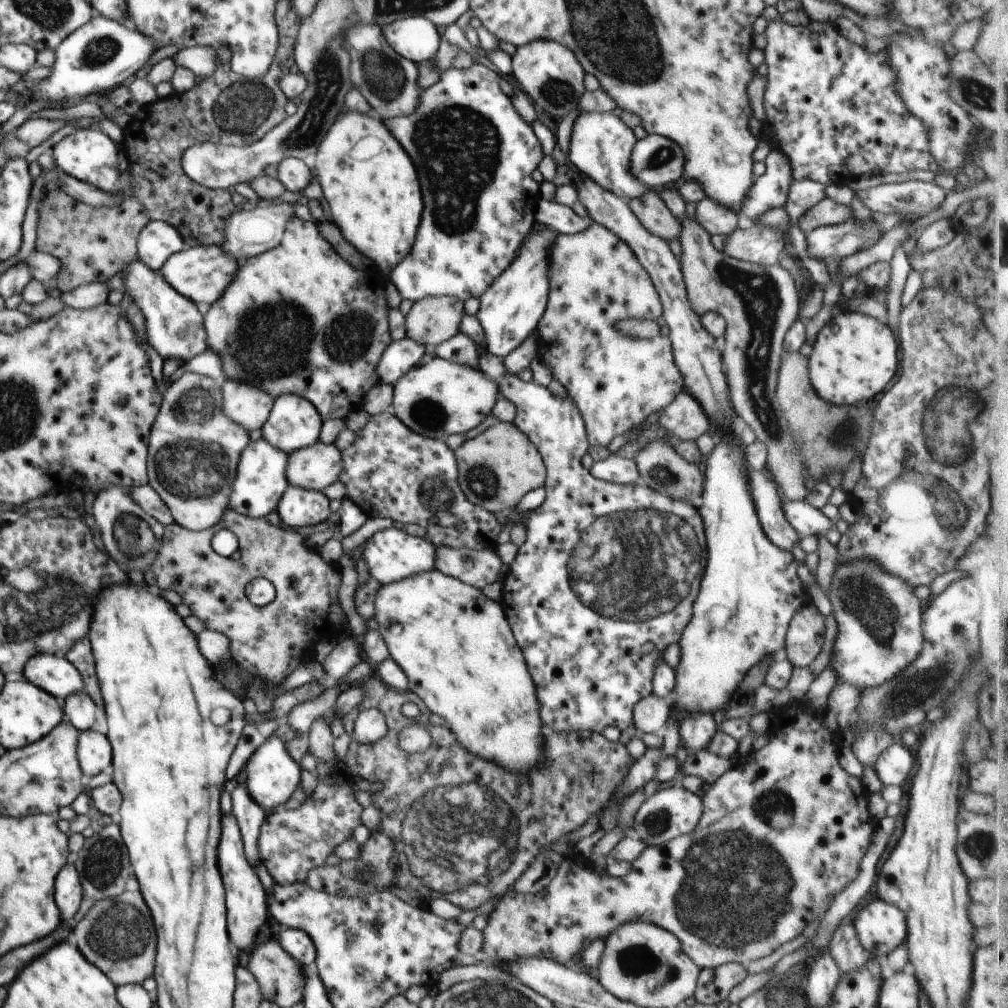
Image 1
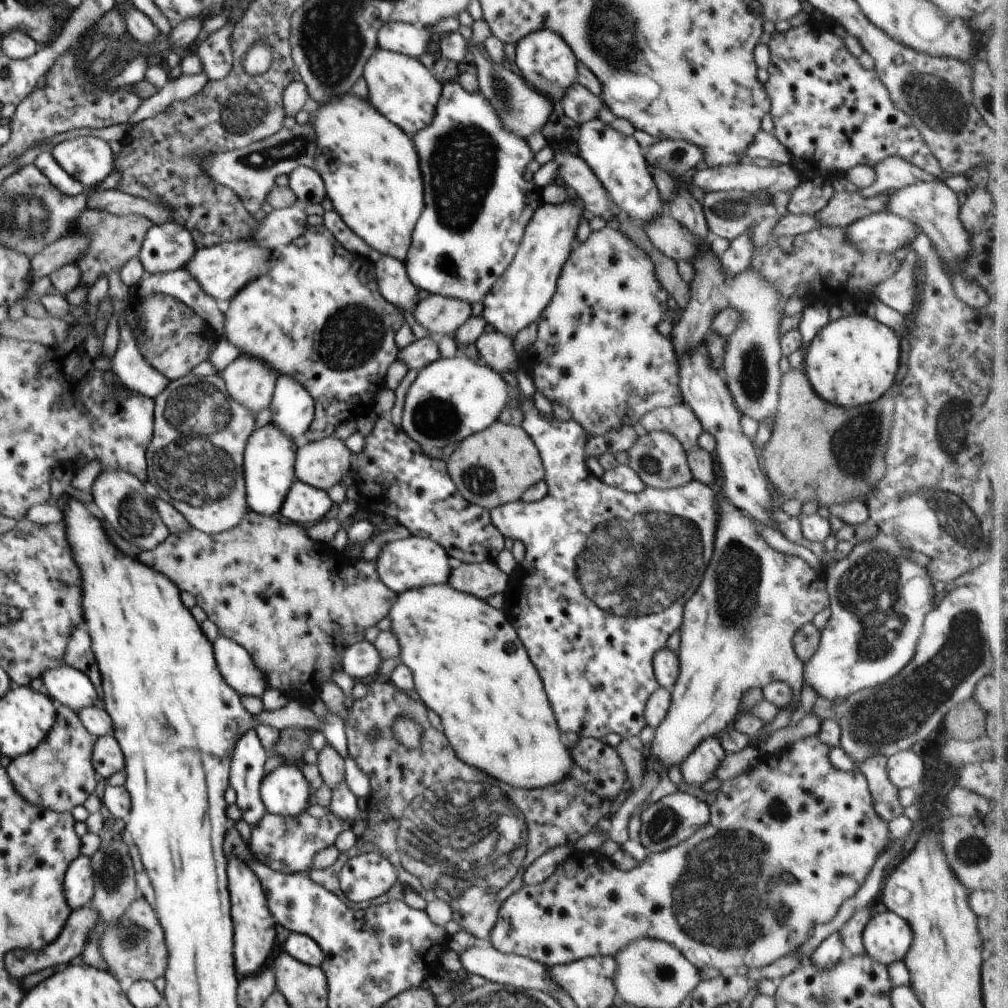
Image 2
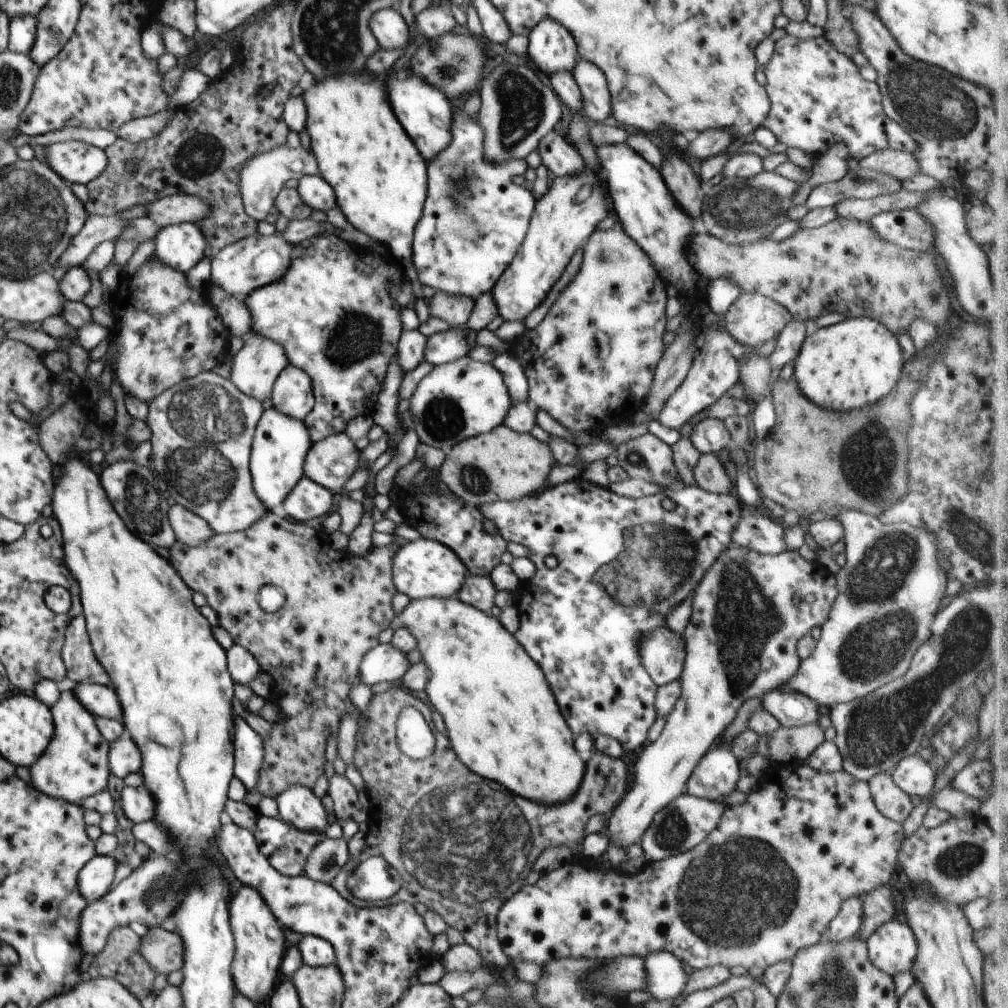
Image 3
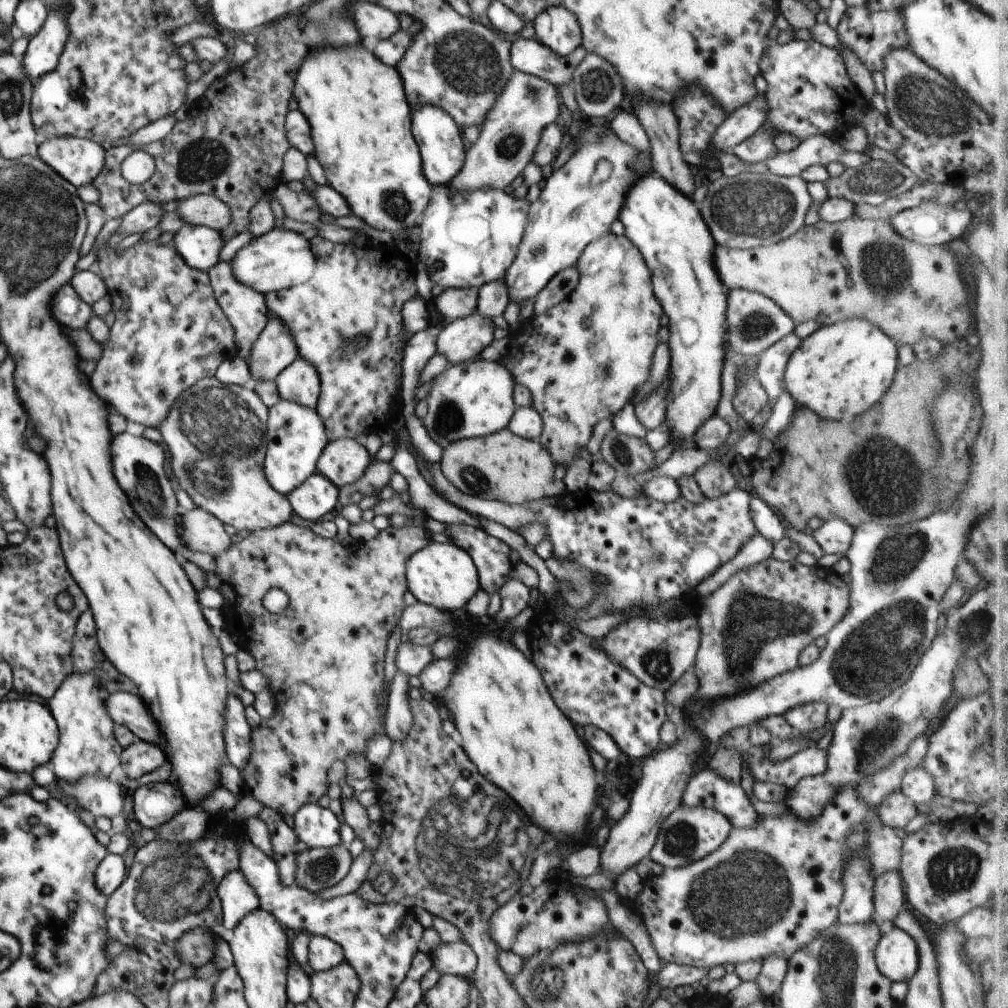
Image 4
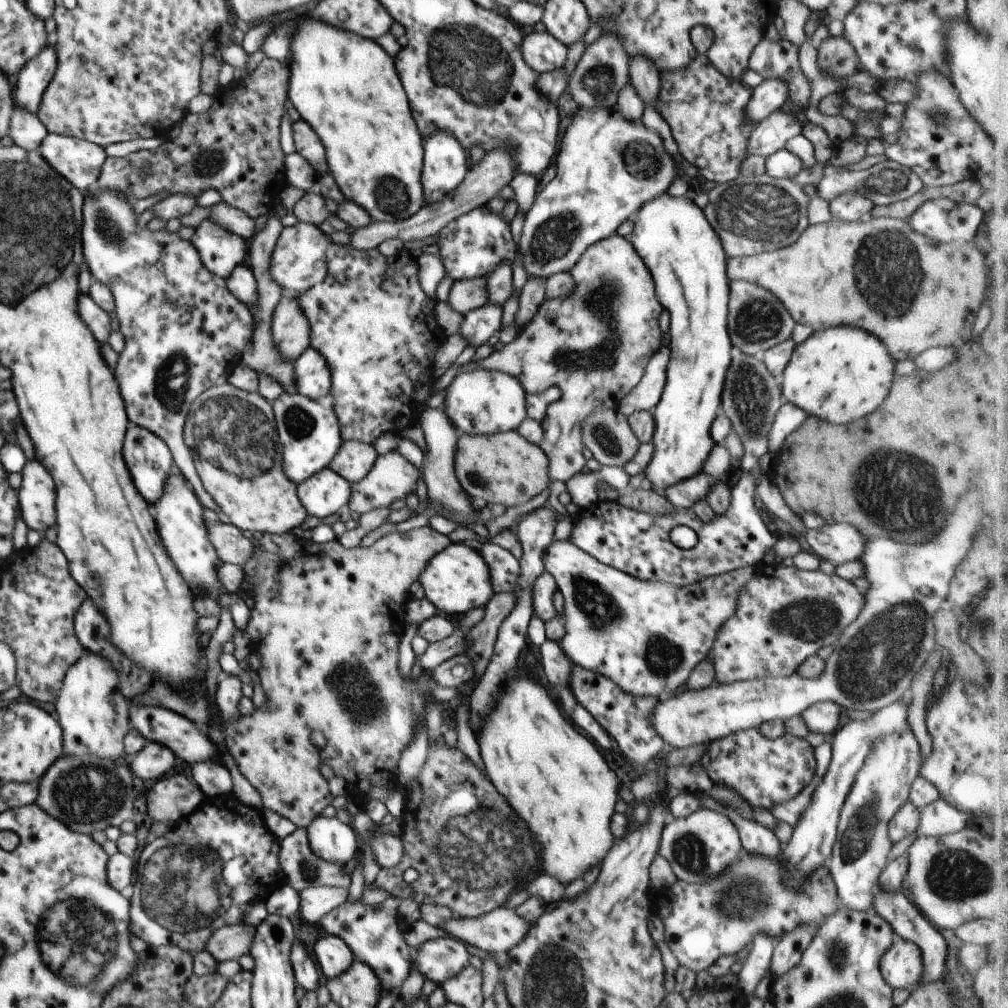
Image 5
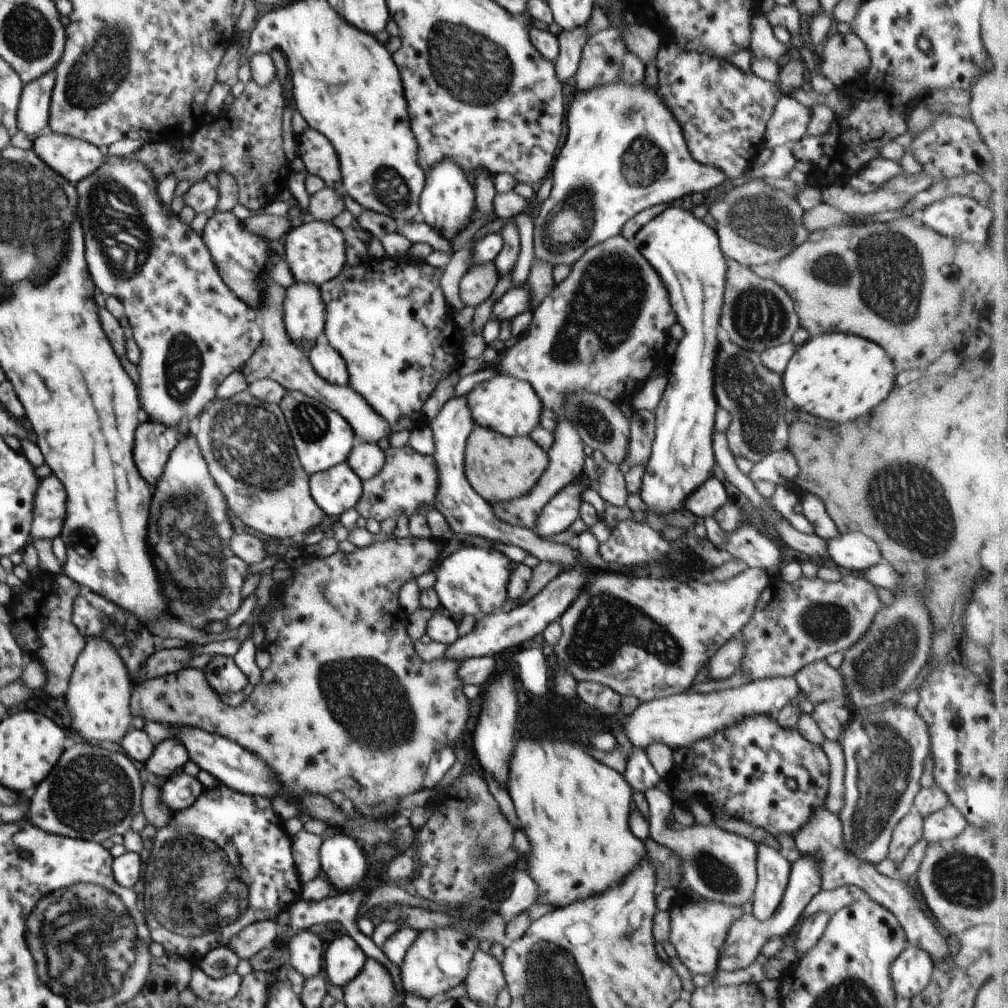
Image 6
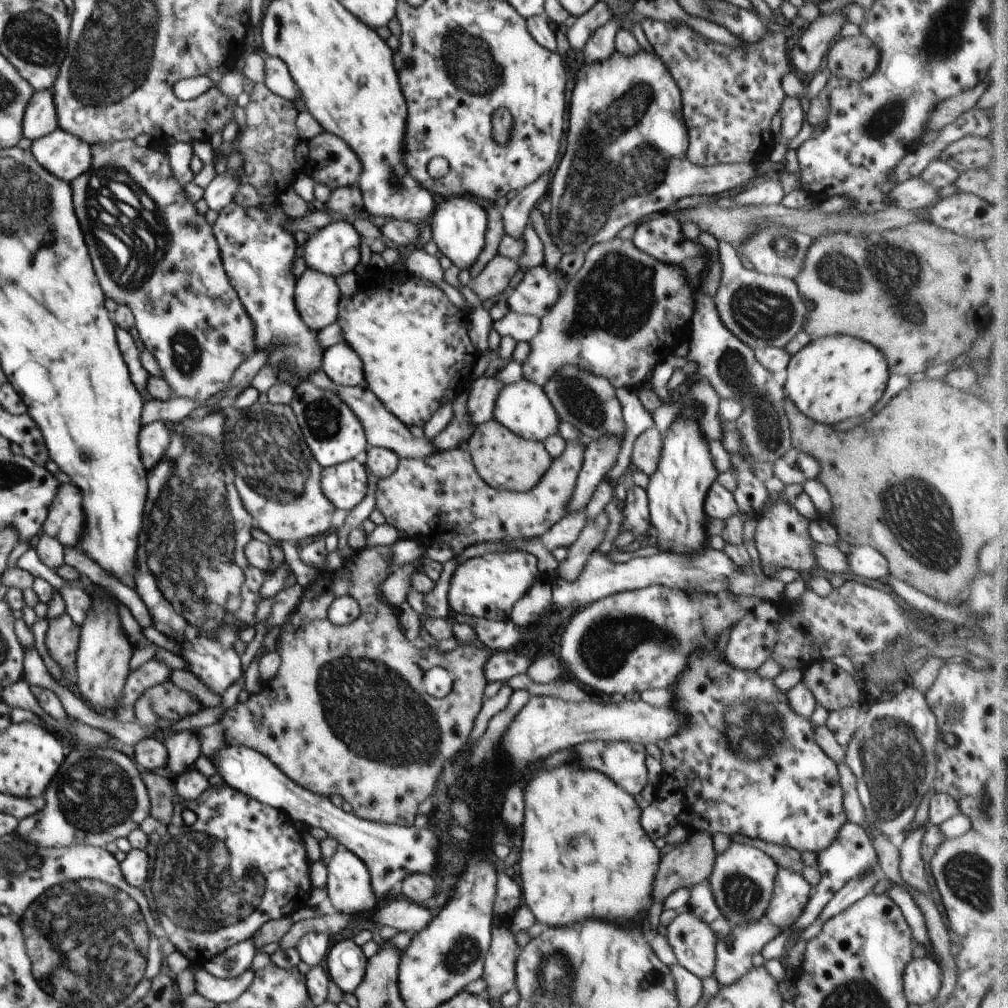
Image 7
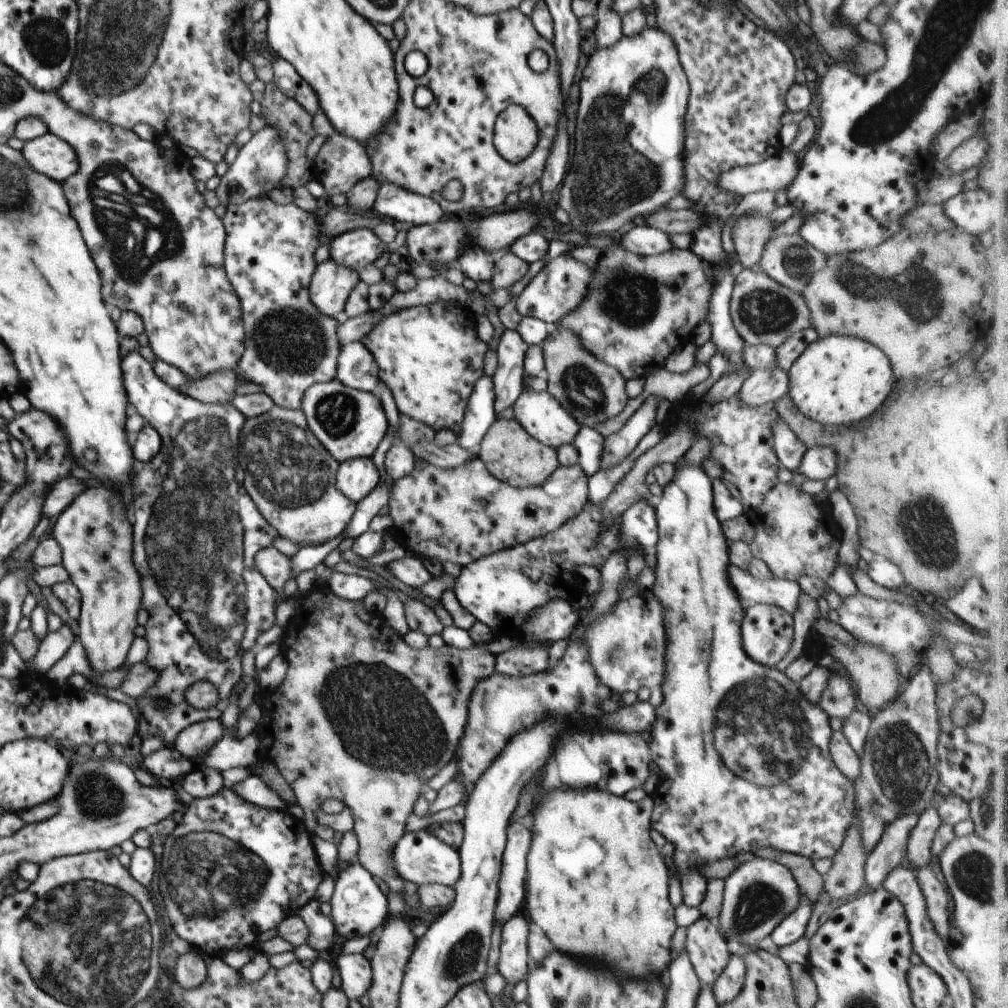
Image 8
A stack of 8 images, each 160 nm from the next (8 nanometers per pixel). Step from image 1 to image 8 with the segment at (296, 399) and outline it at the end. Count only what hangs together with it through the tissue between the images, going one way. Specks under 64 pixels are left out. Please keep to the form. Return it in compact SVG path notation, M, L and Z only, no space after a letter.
M362 341L341 346L335 378L350 388L370 392L381 380L378 363Z

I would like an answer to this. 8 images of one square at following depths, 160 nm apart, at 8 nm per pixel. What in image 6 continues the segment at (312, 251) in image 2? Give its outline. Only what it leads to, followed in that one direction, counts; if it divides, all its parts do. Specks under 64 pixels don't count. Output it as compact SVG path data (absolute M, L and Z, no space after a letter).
M388 257L381 259L372 258L360 264L358 267L350 267L347 263L338 276L335 276L332 280L319 286L326 307L324 336L327 338L330 346L335 348L346 361L349 372L348 385L354 390L357 390L369 402L369 405L391 424L393 432L411 431L425 422L423 412L424 403L430 398L436 385L443 377L447 377L452 371L457 371L465 359L463 350L463 329L458 327L456 322L454 322L454 311L450 309L448 303L446 303L442 288L440 287L440 277L442 276L443 270L443 268L433 267L428 265L428 263L416 264L416 262L412 262L405 257L397 259Z

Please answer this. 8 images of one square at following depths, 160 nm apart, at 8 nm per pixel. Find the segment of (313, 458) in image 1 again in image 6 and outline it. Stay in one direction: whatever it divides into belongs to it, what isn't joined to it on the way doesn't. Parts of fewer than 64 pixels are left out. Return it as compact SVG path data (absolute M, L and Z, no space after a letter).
M374 443L358 444L350 451L347 463L365 481L375 477L382 470L385 463L385 452Z

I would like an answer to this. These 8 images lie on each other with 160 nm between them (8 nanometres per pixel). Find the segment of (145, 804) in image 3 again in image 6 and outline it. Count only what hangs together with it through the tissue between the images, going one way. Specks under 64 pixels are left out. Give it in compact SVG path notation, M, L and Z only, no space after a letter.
M183 770L161 781L160 787L162 802L172 813L192 806L205 789L197 776L186 774Z

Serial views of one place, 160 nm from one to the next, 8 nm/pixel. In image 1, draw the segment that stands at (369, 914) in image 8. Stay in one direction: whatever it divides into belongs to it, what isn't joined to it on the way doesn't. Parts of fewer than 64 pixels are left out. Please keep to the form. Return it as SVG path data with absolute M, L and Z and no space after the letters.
M274 736L268 737L247 760L244 770L247 774L246 786L250 796L265 810L282 806L294 794L300 784L302 769L287 753L284 742Z

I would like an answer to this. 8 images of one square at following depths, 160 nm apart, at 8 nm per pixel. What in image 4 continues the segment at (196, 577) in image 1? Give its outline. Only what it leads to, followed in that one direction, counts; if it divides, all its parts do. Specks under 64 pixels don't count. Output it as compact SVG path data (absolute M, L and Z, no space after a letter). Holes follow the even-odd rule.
M291 521L272 527L271 529L260 529L245 533L234 539L230 548L221 555L216 555L217 570L207 573L207 586L219 590L225 599L224 612L236 610L240 612L240 620L234 622L234 626L240 628L244 646L248 648L250 654L255 658L256 670L261 672L267 680L268 690L276 698L277 709L275 713L266 720L262 720L257 727L251 727L251 753L248 762L244 768L241 768L240 774L246 784L248 793L258 802L262 802L265 807L274 809L282 815L294 816L297 810L306 803L317 803L328 790L328 768L336 760L344 761L352 753L362 753L364 756L366 744L370 738L378 734L386 735L385 716L387 713L387 704L384 702L384 656L386 656L386 644L388 638L396 626L399 625L402 610L406 608L404 604L404 594L408 592L406 572L407 560L419 550L422 550L433 540L428 537L428 529L425 526L407 527L389 527L382 529L378 535L366 542L342 546L342 543L335 542L333 539L325 539L317 534L311 528L300 527ZM270 589L283 590L289 596L289 605L285 608L284 614L271 613L264 605L264 595Z

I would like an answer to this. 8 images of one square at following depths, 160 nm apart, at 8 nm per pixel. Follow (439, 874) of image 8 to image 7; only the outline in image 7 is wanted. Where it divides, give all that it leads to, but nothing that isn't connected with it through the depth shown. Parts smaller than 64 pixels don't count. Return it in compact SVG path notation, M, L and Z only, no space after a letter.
M226 745L212 758L224 783L259 803L282 811L306 828L322 828L336 838L340 846L351 850L368 867L374 894L388 891L410 875L431 875L437 869L438 837L429 826L387 825L357 817L337 807L328 797L310 792L290 780L266 755L242 745Z

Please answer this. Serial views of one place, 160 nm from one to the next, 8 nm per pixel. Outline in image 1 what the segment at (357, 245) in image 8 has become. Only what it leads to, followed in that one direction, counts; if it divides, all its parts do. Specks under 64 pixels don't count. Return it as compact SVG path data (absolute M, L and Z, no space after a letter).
M198 245L186 247L170 256L160 274L182 296L194 301L199 307L205 308L222 296L225 288L234 280L239 266L237 258L221 249L221 245Z

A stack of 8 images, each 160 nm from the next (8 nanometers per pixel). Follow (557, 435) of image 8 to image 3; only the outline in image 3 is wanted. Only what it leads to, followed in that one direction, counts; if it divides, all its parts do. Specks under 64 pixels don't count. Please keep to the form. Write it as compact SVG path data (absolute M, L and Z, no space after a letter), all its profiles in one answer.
M471 357L436 365L420 381L409 400L409 411L414 417L414 426L419 440L428 446L437 448L446 455L455 444L464 439L489 433L497 426L502 425L512 406L512 399L502 373L492 363L474 361Z

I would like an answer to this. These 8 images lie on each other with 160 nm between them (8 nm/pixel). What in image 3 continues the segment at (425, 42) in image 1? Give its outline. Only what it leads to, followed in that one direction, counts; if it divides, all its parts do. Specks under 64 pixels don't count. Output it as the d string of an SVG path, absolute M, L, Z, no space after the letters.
M391 7L377 10L369 20L369 27L384 50L396 50L408 46L409 26L404 17Z

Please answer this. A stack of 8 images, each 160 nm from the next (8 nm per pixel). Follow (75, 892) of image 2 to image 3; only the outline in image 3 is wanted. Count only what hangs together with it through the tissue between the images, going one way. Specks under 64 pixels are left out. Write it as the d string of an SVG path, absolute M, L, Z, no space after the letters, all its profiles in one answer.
M96 855L78 873L78 888L89 903L102 898L112 886L118 862L111 855Z

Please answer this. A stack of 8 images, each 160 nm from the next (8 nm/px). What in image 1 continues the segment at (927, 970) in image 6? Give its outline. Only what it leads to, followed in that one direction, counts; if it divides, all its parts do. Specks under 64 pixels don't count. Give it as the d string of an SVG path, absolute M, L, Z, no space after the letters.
M877 898L868 905L860 905L860 911L853 922L862 946L876 956L888 956L895 948L905 944L907 924L905 914L894 905Z

